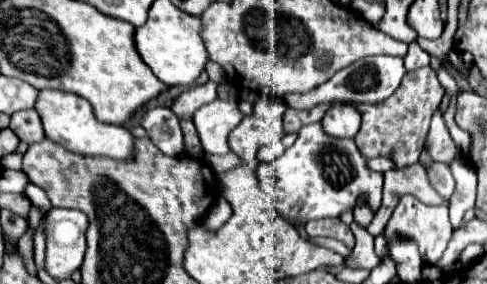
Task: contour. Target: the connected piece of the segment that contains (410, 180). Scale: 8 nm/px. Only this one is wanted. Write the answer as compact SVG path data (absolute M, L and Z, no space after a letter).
M417 162L402 169L391 169L385 172L385 185L383 185L383 199L381 207L375 211L375 217L367 231L377 237L383 233L393 209L397 207L399 197L404 194L411 194L428 205L447 205L445 199L441 199L433 187L427 181L425 169Z

